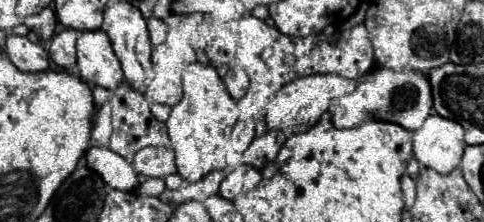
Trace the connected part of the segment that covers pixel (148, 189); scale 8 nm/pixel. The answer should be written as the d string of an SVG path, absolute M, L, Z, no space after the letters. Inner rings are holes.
M146 178L146 182L140 186L140 192L150 196L160 196L166 190L166 184L162 178Z

